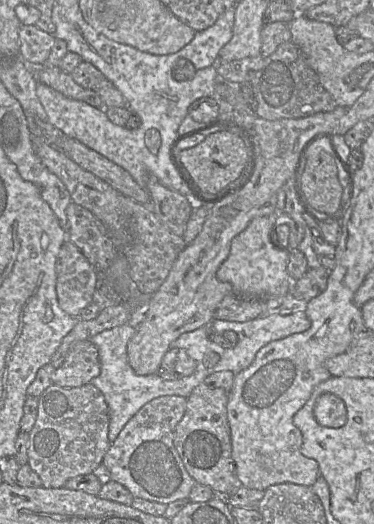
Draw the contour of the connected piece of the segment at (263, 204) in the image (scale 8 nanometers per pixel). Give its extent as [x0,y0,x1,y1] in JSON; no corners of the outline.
[127,80,348,376]

